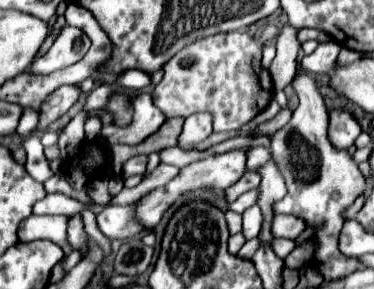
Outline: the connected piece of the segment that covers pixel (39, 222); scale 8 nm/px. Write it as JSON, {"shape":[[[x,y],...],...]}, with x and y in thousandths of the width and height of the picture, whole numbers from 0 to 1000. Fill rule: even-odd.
{"shape":[[[83,740],[61,782],[51,782],[51,830],[56,837],[94,837],[94,830],[136,830],[174,865],[174,893],[195,872],[179,830],[179,768],[184,747],[99,747]]]}

